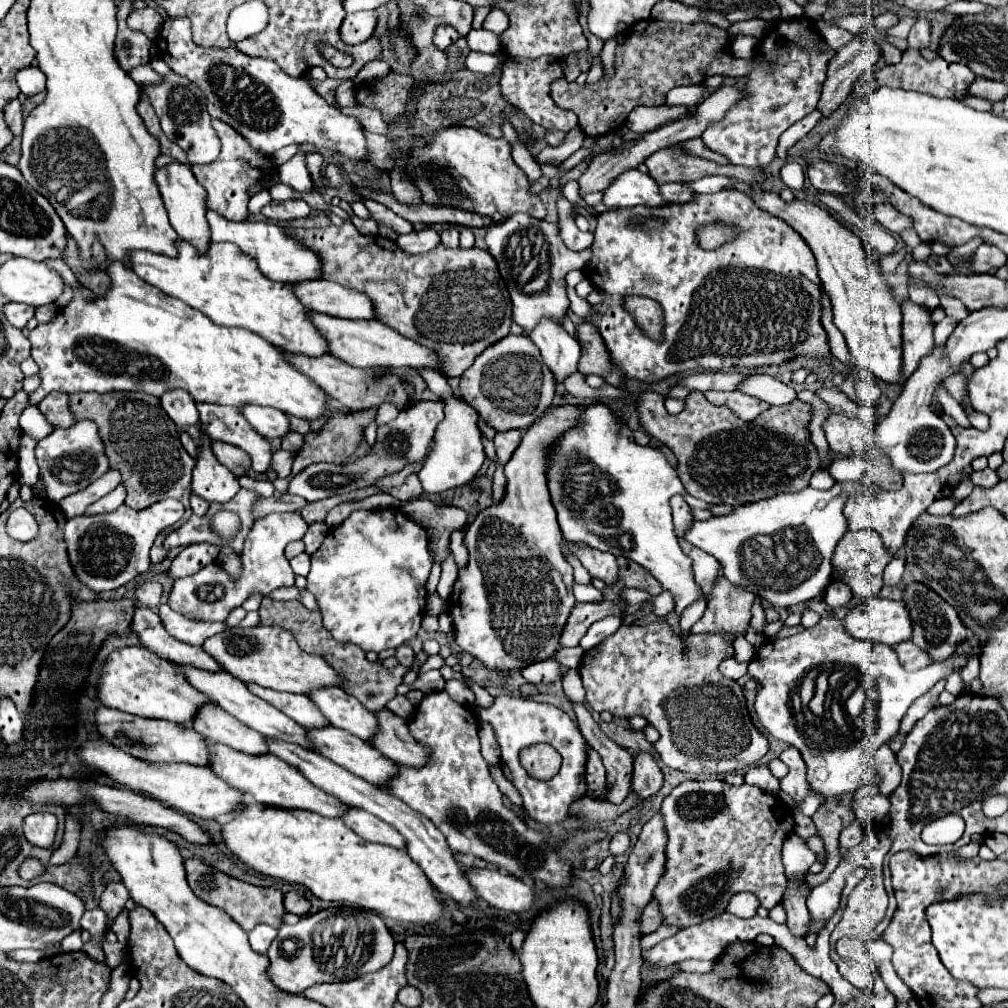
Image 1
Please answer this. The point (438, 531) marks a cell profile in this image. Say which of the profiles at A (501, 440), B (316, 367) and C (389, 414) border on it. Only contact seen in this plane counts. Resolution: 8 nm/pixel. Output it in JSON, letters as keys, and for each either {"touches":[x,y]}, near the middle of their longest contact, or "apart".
{"A":"apart","B":"apart","C":"apart"}

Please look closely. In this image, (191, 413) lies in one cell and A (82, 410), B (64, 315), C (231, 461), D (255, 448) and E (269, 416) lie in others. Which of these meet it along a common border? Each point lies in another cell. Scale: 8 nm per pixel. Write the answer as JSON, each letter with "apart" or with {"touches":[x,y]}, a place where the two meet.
{"A":{"touches":[167,414]},"B":{"touches":[182,390]},"C":"apart","D":{"touches":[197,412]},"E":"apart"}

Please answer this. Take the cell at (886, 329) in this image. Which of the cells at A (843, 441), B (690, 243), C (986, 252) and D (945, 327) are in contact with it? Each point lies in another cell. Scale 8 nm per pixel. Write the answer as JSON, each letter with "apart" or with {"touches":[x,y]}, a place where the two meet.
{"A":"apart","B":{"touches":[791,228]},"C":"apart","D":"apart"}

